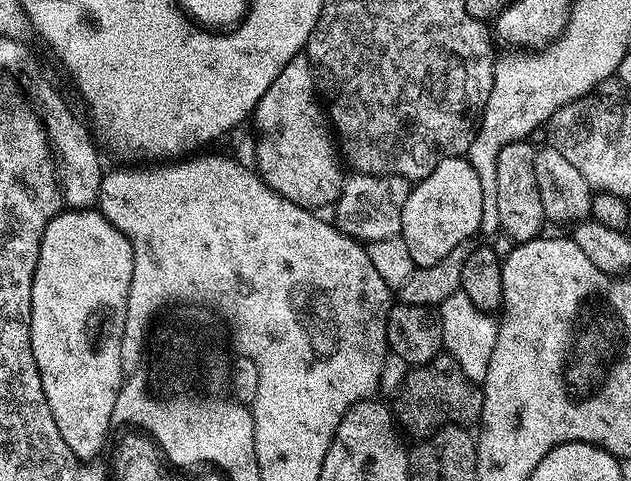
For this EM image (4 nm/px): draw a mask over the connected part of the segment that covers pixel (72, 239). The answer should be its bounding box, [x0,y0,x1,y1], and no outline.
[30,208,134,459]

